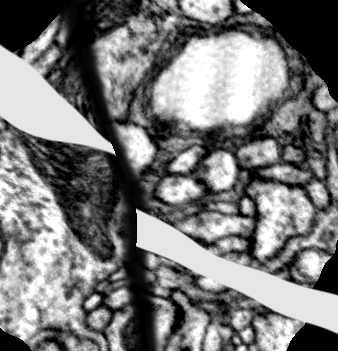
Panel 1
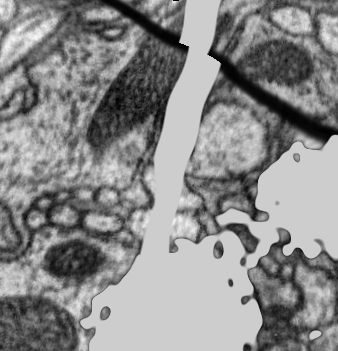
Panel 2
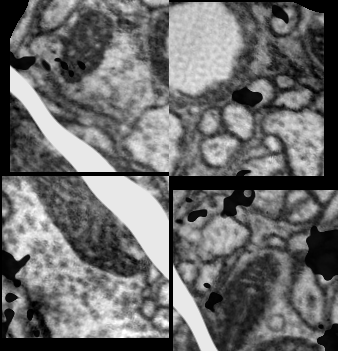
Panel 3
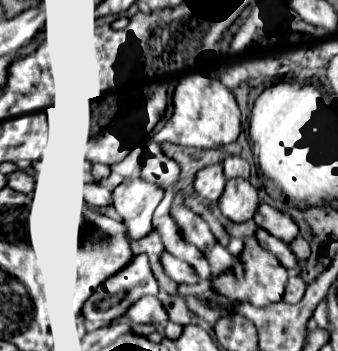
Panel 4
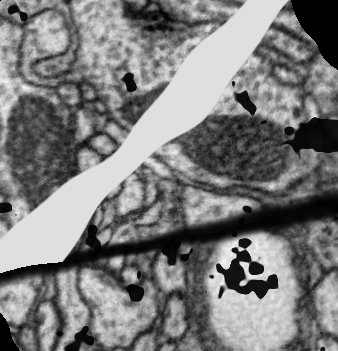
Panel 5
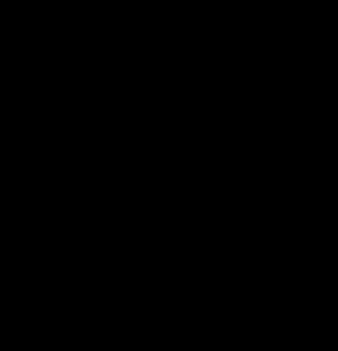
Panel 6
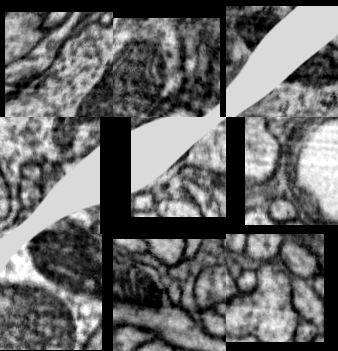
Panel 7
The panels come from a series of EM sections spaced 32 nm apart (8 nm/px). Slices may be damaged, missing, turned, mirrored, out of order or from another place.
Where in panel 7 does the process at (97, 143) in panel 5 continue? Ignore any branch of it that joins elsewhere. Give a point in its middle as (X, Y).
(145, 202)

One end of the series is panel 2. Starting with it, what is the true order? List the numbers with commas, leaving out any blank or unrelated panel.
2, 4, 1, 3, 7, 5

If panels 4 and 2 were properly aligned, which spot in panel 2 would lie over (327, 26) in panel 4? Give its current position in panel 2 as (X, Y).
(310, 35)

